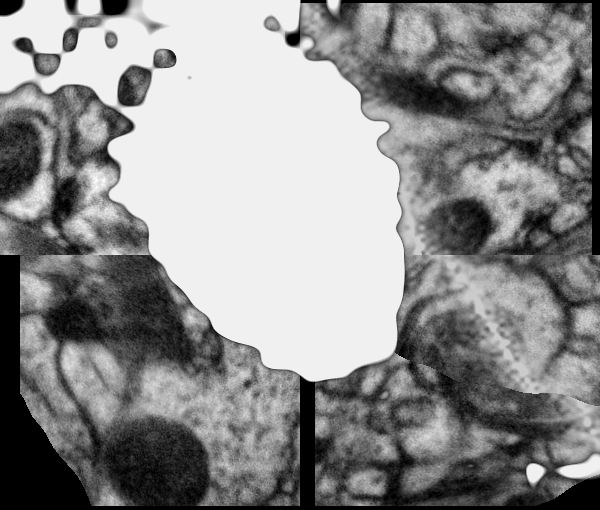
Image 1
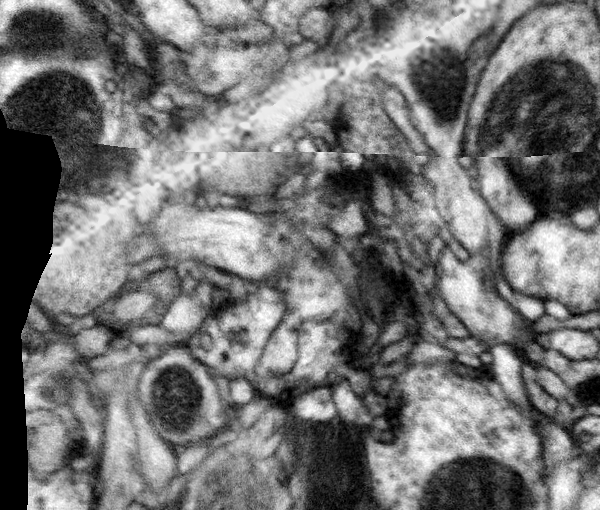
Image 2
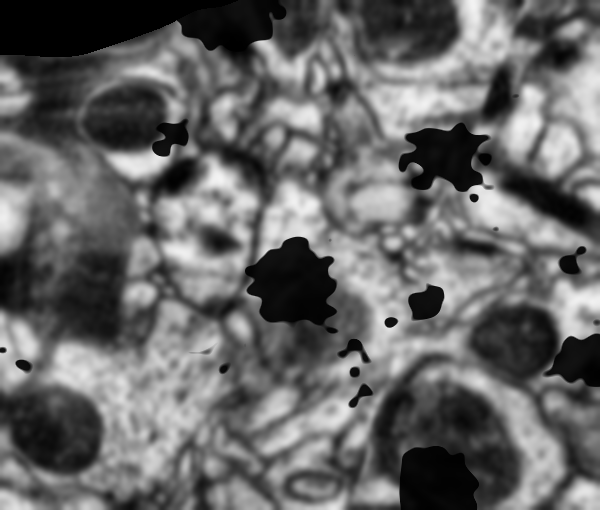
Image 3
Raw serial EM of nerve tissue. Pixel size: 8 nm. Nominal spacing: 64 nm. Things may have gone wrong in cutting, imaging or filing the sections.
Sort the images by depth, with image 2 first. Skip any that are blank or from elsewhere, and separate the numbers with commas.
2, 1, 3

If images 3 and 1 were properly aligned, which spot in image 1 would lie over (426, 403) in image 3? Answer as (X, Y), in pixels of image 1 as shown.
(425, 342)

